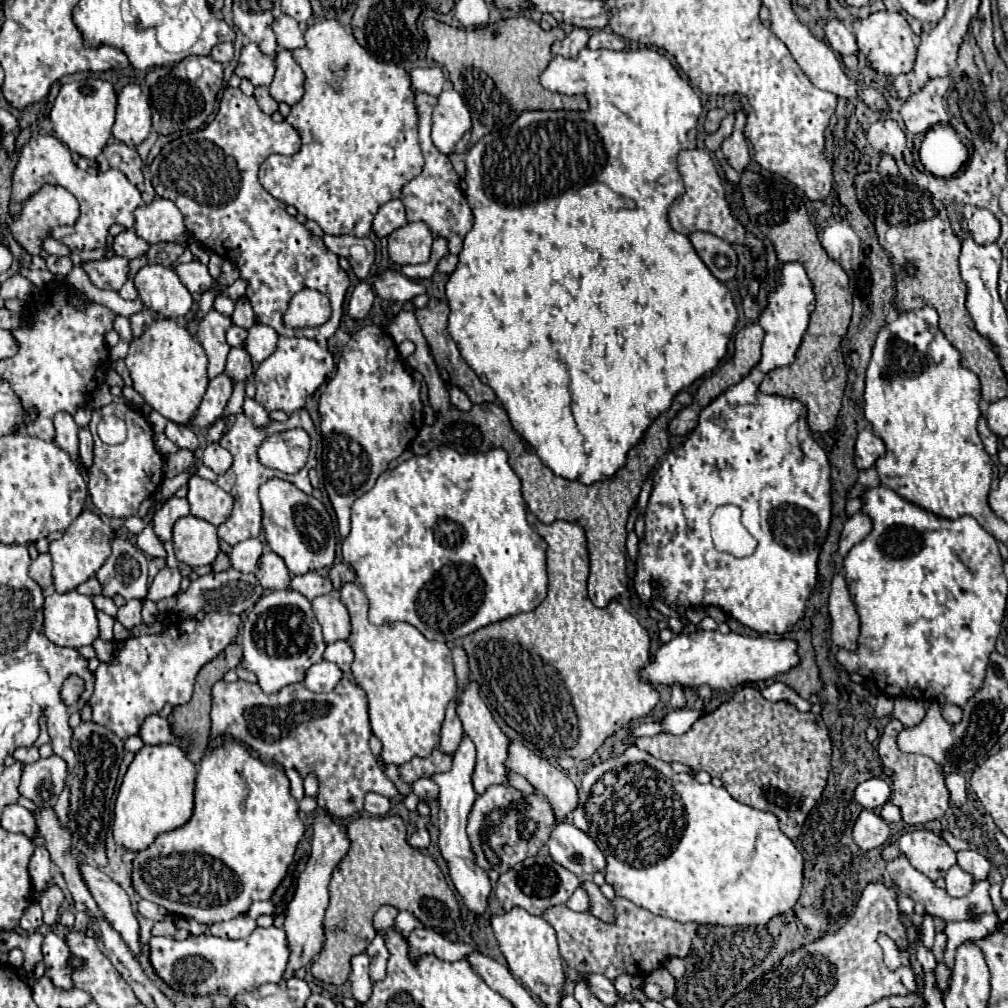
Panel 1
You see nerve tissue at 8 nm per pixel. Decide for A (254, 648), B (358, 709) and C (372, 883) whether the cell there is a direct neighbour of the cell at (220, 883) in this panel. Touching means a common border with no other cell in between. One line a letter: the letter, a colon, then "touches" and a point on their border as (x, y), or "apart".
A: apart
B: touches (272, 762)
C: apart

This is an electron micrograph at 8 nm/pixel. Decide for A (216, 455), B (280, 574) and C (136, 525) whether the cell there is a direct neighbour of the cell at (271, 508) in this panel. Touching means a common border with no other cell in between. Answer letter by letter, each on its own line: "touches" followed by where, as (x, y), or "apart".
A: apart
B: touches (281, 559)
C: apart

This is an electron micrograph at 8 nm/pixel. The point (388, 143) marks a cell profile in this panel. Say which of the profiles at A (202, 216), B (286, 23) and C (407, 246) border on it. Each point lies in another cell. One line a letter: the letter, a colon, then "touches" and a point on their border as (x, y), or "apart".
A: touches (280, 154)
B: touches (303, 39)
C: apart

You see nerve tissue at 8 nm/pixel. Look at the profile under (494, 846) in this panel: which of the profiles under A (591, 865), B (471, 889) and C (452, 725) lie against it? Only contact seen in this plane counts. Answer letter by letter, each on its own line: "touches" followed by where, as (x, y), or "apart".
A: touches (549, 836)
B: touches (469, 838)
C: apart

